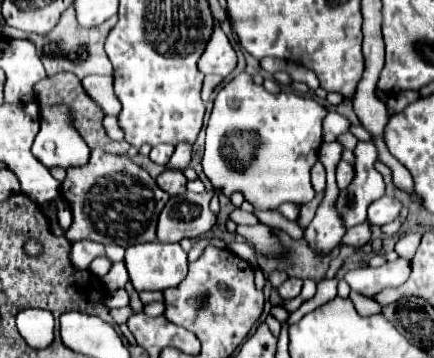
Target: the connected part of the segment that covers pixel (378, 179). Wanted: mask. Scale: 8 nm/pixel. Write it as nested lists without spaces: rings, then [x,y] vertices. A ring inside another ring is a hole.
[[[359,142],[355,148],[355,180],[347,190],[341,190],[335,208],[345,224],[353,228],[367,220],[367,208],[371,202],[385,196],[383,176],[375,170],[377,148],[371,142]]]

